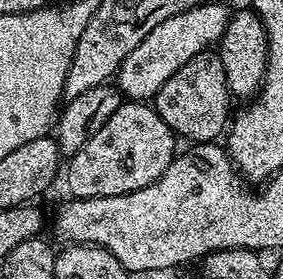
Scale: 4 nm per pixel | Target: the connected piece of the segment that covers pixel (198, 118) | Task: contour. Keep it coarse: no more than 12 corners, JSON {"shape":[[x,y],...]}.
{"shape":[[216,50],[172,73],[151,105],[193,143],[230,122],[227,73]]}

